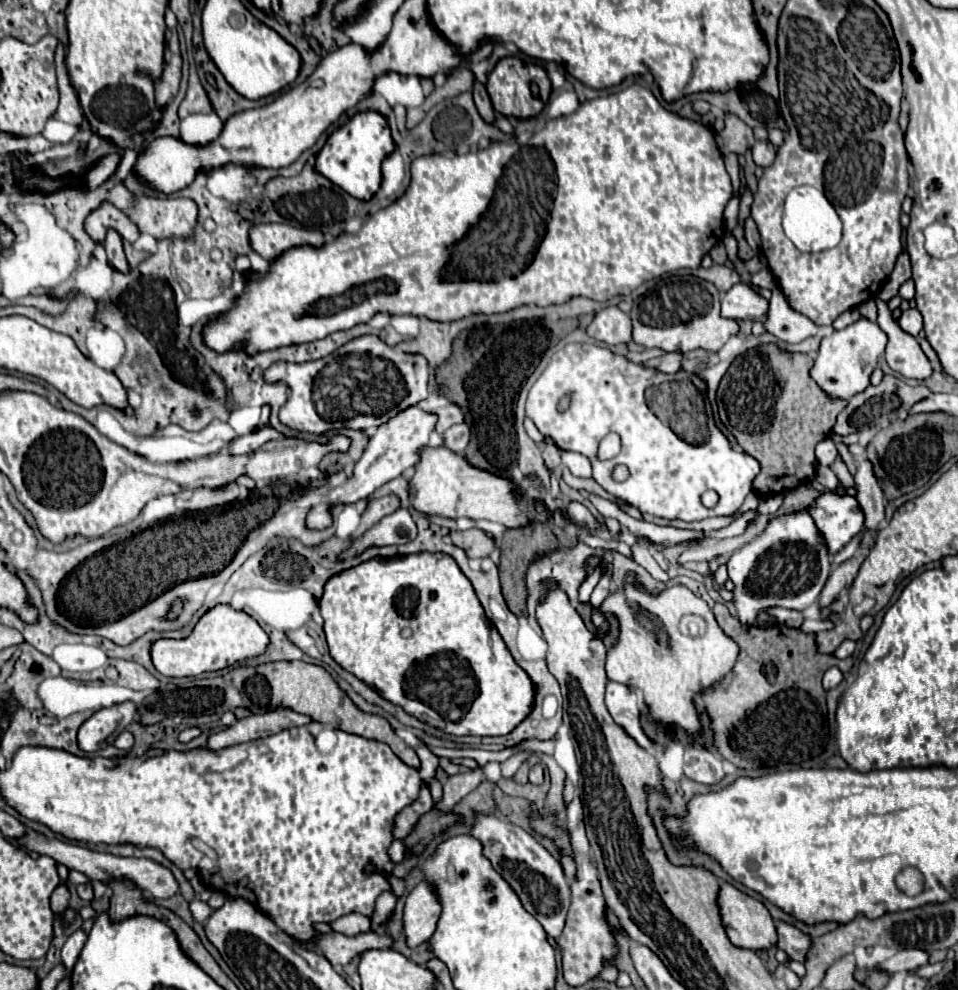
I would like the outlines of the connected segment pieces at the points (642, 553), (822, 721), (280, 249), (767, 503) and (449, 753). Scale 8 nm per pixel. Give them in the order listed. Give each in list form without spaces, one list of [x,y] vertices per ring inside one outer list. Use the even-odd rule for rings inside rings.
[[[629,534],[623,538],[629,546],[631,546],[631,550],[633,550],[633,560],[637,562],[637,564],[641,564],[655,580],[661,580],[661,582],[669,582],[669,576],[667,576],[667,572],[665,570],[661,570],[659,566],[657,566],[657,562],[653,560],[653,556],[651,556],[651,550],[649,548],[645,548],[645,546],[639,546],[639,542],[635,542]]]
[[[715,604],[713,614],[719,626],[725,630],[725,634],[731,636],[741,648],[731,674],[727,674],[727,678],[713,690],[703,692],[703,700],[711,716],[711,728],[715,732],[715,746],[721,752],[721,756],[743,770],[775,768],[779,764],[801,764],[821,756],[829,742],[827,704],[821,678],[823,672],[831,666],[837,666],[839,660],[835,656],[817,654],[813,634],[803,634],[801,630],[791,630],[787,626],[767,630],[757,626],[743,626],[735,616],[729,614],[729,610],[723,604]],[[791,634],[803,634],[803,654],[797,652],[797,646],[791,642]]]
[[[259,224],[251,228],[251,246],[265,260],[273,262],[295,246],[321,248],[325,238],[317,230],[303,230],[289,224]]]
[[[773,494],[773,496],[767,496],[767,498],[761,498],[761,502],[759,502],[759,512],[761,514],[773,514],[773,512],[777,512],[779,510],[779,504],[783,504],[783,500],[785,500],[785,496],[783,494]]]
[[[436,747],[433,748],[433,752],[439,756],[439,758],[473,758],[479,767],[484,767],[489,762],[493,760],[487,760],[487,758],[493,758],[493,754],[497,752],[487,751],[483,749],[474,749],[474,748],[443,748]]]

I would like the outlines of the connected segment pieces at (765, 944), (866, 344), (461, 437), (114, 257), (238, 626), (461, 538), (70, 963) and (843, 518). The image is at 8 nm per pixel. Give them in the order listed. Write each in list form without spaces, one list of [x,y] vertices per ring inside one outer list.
[[[723,882],[719,886],[719,892],[717,892],[717,906],[719,906],[723,928],[725,928],[727,936],[729,936],[729,940],[735,946],[761,950],[761,948],[771,948],[771,946],[777,944],[775,924],[773,924],[773,918],[771,918],[769,910],[763,906],[763,902],[759,902],[759,900],[751,898],[749,894],[737,890],[733,884]]]
[[[859,318],[851,326],[835,330],[833,334],[821,340],[815,364],[811,368],[811,376],[833,398],[849,400],[853,394],[863,392],[869,386],[869,376],[877,366],[877,360],[883,354],[885,344],[887,344],[887,334],[875,322]]]
[[[467,422],[455,424],[445,432],[445,446],[453,452],[463,454],[469,446],[469,440],[471,440],[471,426]]]
[[[109,230],[107,232],[107,240],[105,240],[105,250],[107,250],[107,256],[109,256],[109,262],[115,270],[127,274],[129,272],[129,264],[127,264],[127,258],[125,258],[125,252],[123,252],[123,246],[121,246],[121,236],[115,232],[115,230]]]
[[[217,604],[199,618],[199,622],[195,624],[193,632],[187,638],[155,640],[151,644],[151,660],[153,660],[153,666],[163,676],[171,676],[171,678],[197,676],[203,672],[223,670],[235,662],[263,654],[263,650],[267,648],[267,642],[269,642],[269,636],[253,616],[249,616],[243,610],[235,610],[227,604]]]
[[[471,528],[465,532],[451,532],[453,544],[463,548],[469,558],[487,558],[497,548],[495,540],[489,538],[483,530]]]
[[[77,930],[77,932],[73,932],[73,934],[69,936],[69,940],[65,942],[65,946],[63,946],[63,950],[61,950],[61,960],[63,960],[63,964],[67,966],[67,970],[71,970],[71,968],[75,966],[79,954],[81,954],[85,942],[87,942],[87,936],[89,936],[89,934],[87,934],[85,930]]]
[[[827,490],[817,496],[807,510],[815,520],[829,554],[837,554],[863,528],[863,512],[849,494]]]

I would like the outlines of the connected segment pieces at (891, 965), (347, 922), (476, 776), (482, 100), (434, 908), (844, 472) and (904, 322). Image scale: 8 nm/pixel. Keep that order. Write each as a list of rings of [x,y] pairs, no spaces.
[[[905,948],[905,950],[899,950],[893,958],[881,962],[877,968],[889,972],[889,974],[895,974],[899,970],[915,970],[915,968],[921,968],[929,964],[929,954],[925,950],[919,950],[919,948]]]
[[[345,914],[343,918],[337,918],[331,924],[333,932],[345,934],[345,936],[357,936],[371,930],[371,920],[363,918],[363,914]]]
[[[475,768],[475,770],[469,770],[465,774],[449,776],[443,782],[443,802],[439,806],[435,806],[435,808],[451,810],[463,796],[473,792],[485,780],[485,772],[483,770],[485,768]]]
[[[475,82],[475,90],[473,90],[473,98],[475,98],[475,106],[481,114],[481,118],[487,122],[487,124],[495,124],[495,110],[491,106],[491,100],[489,100],[489,94],[485,90],[483,84]]]
[[[423,880],[415,886],[415,890],[407,896],[403,926],[407,934],[407,944],[411,948],[427,942],[435,930],[441,916],[441,902],[435,892],[435,886],[429,880]]]
[[[839,456],[834,462],[833,469],[843,486],[849,486],[849,488],[855,486],[854,478],[849,473],[846,465]]]
[[[913,308],[905,310],[905,312],[901,314],[901,318],[899,318],[899,326],[901,326],[907,334],[911,334],[911,336],[917,338],[919,332],[921,332],[921,328],[923,328],[923,318],[921,318],[919,310],[913,310]]]

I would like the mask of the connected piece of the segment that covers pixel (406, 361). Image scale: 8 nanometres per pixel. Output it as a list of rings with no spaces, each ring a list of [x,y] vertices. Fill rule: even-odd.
[[[359,336],[351,342],[343,344],[333,354],[315,360],[315,362],[303,362],[303,364],[287,364],[277,362],[267,372],[265,378],[269,382],[283,380],[289,384],[291,394],[287,404],[279,412],[279,420],[295,430],[301,432],[313,432],[313,434],[327,434],[335,432],[339,428],[355,428],[355,430],[373,430],[379,424],[387,422],[387,418],[393,418],[399,410],[413,406],[421,402],[429,394],[429,364],[419,354],[405,354],[399,348],[387,346],[377,336]]]

